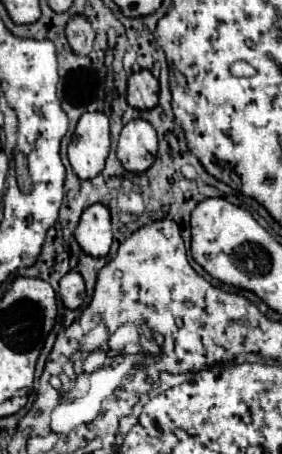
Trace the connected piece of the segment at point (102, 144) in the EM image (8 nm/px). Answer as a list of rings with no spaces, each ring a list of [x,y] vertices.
[[[87,112],[79,118],[75,134],[77,142],[67,150],[71,168],[81,180],[91,180],[105,168],[111,146],[109,120],[101,112]]]

